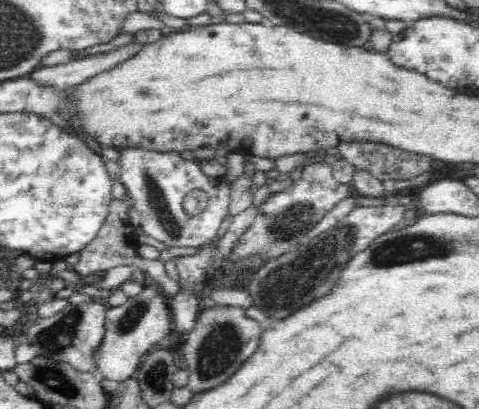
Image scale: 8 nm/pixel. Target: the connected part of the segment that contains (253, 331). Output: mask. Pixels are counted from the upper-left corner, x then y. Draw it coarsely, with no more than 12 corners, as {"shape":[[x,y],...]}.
{"shape":[[241,306],[202,307],[183,346],[186,387],[205,393],[258,349]]}

